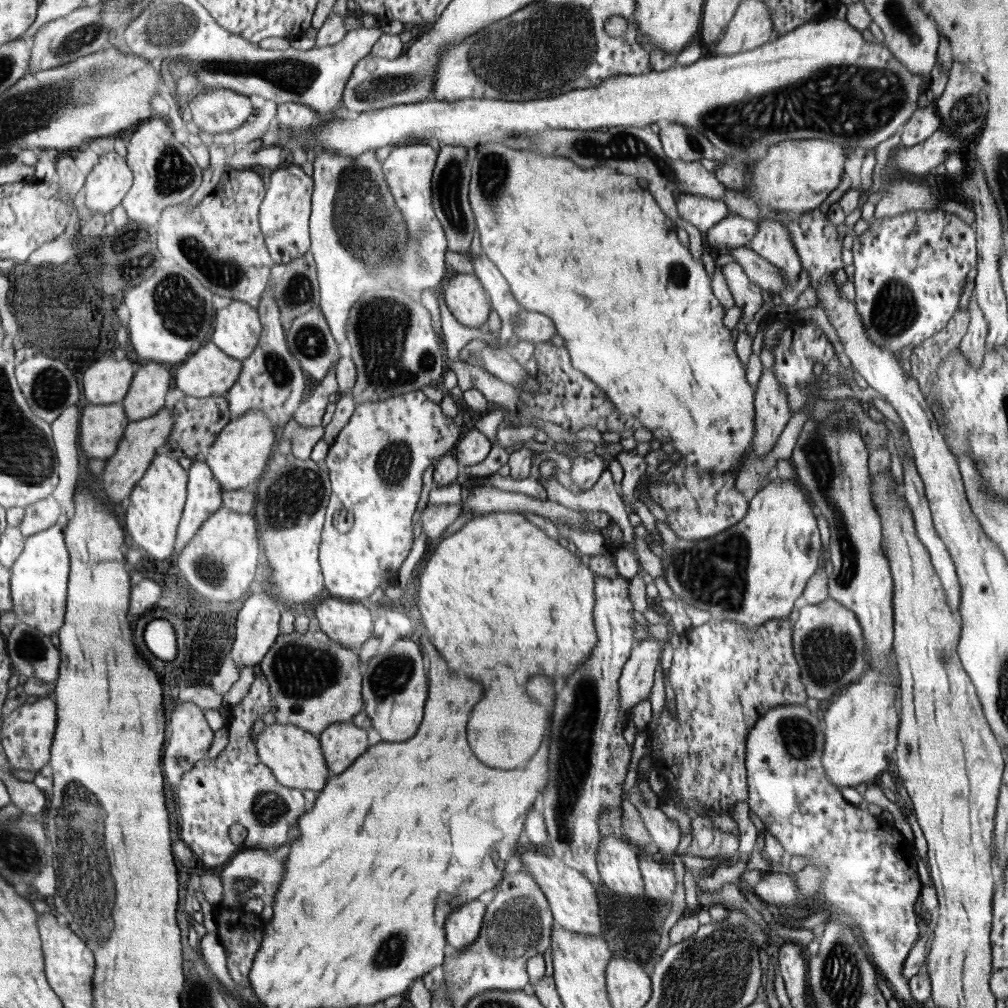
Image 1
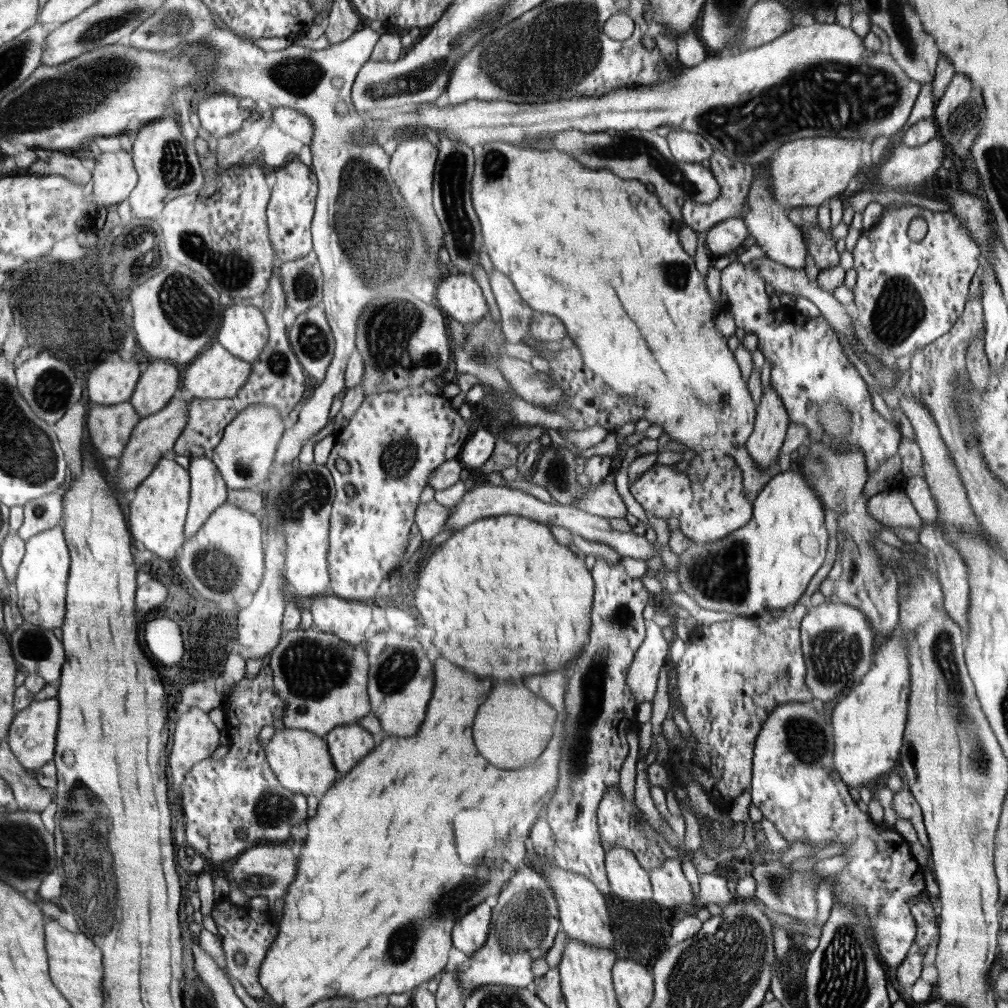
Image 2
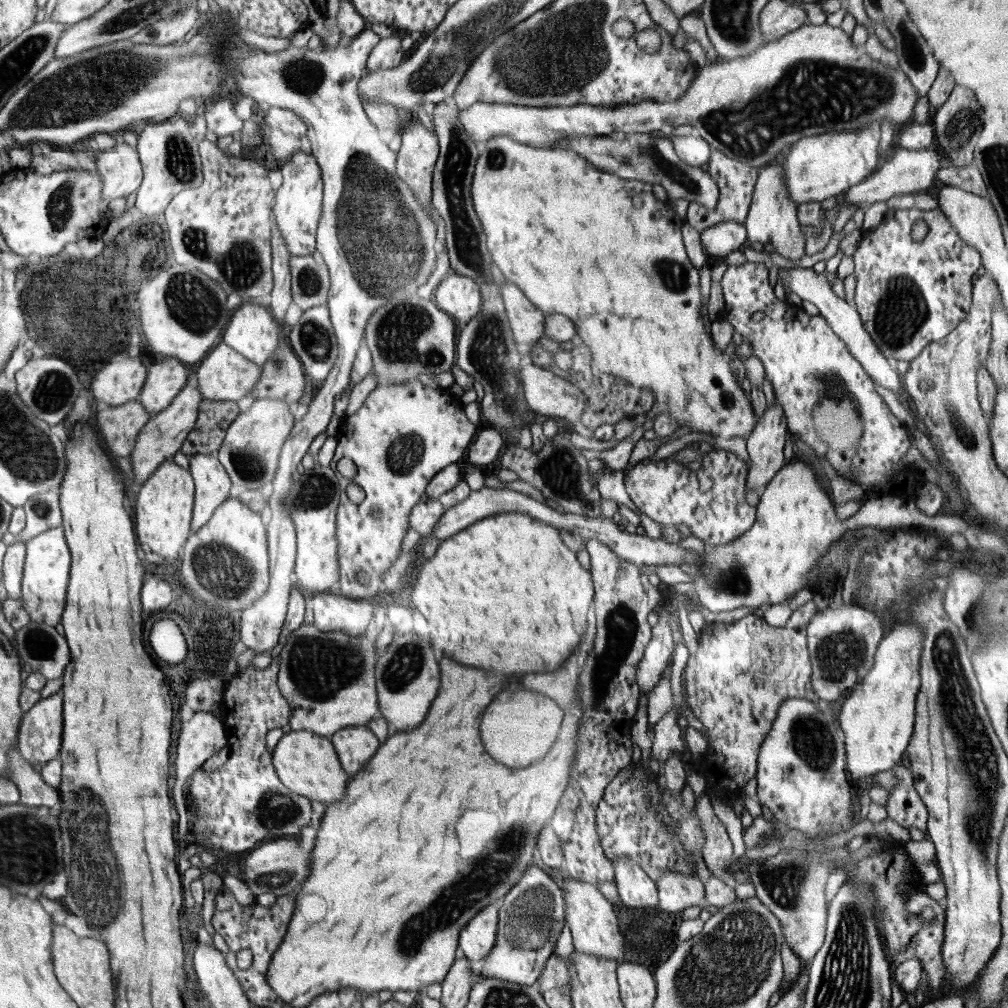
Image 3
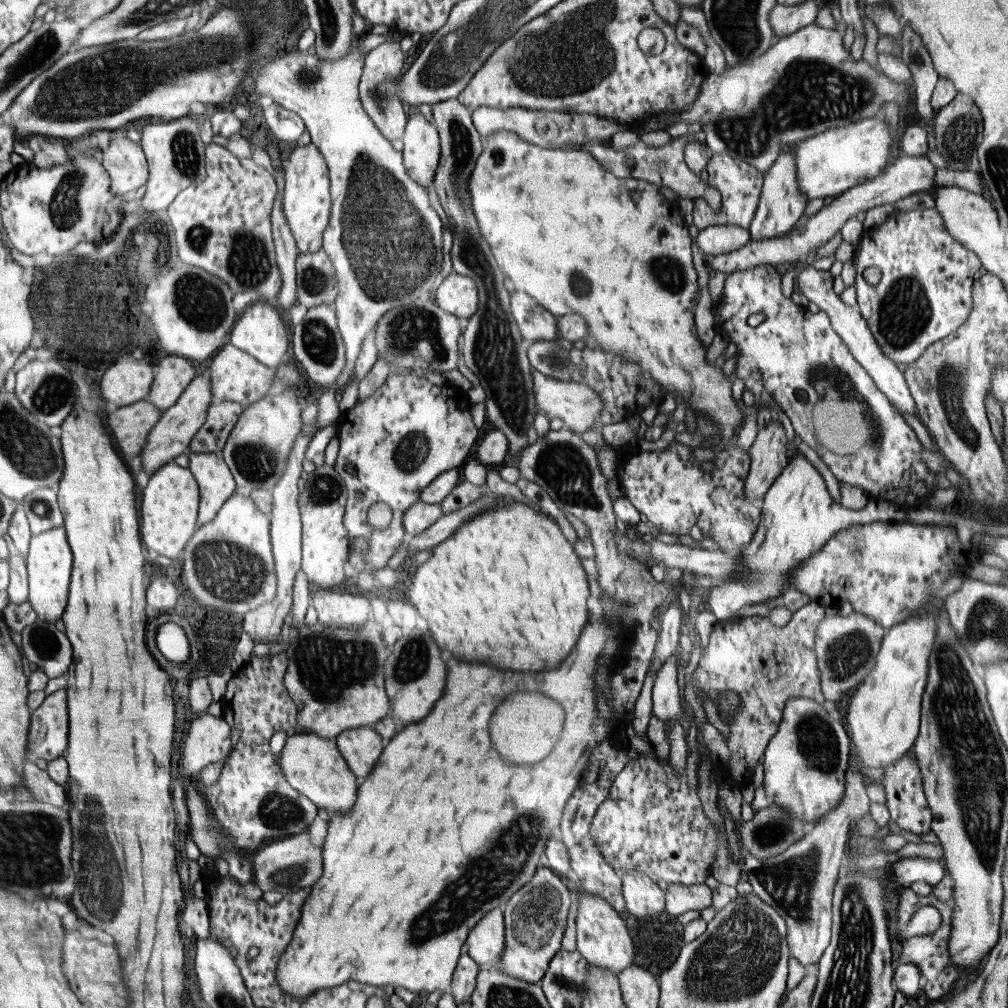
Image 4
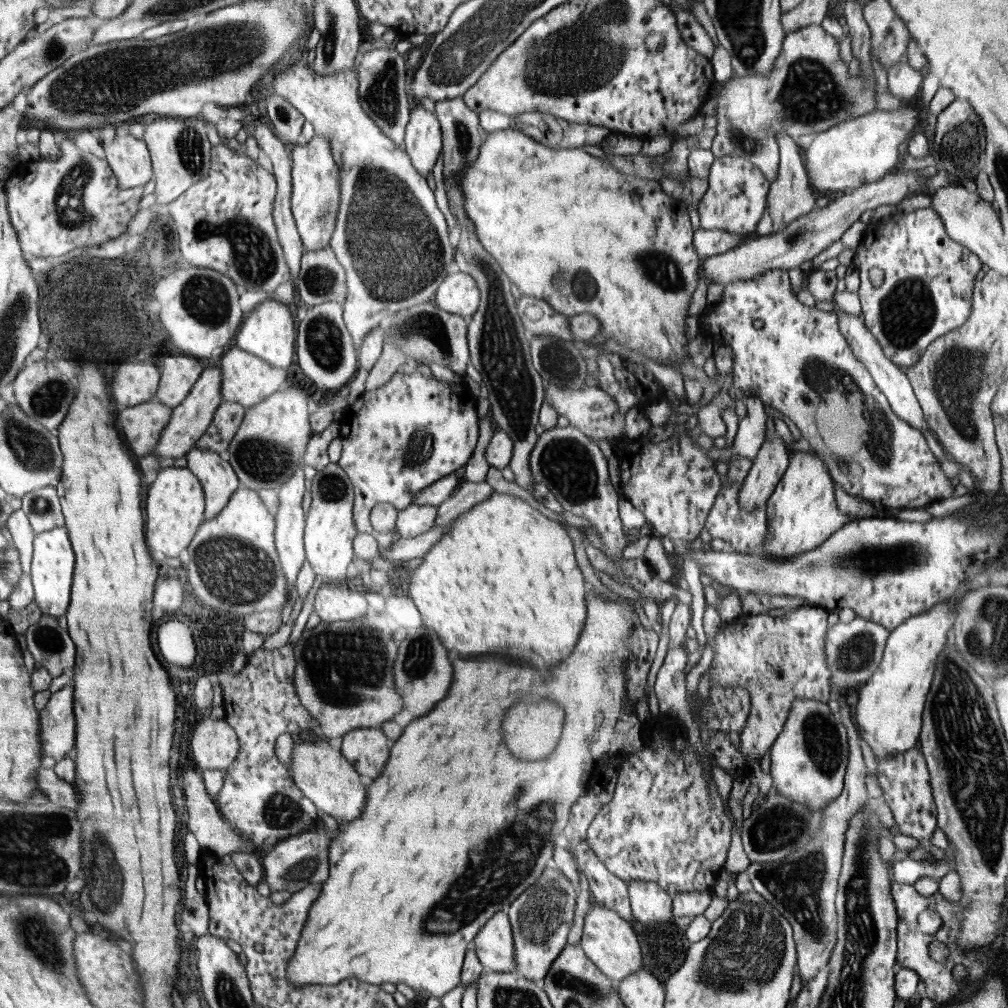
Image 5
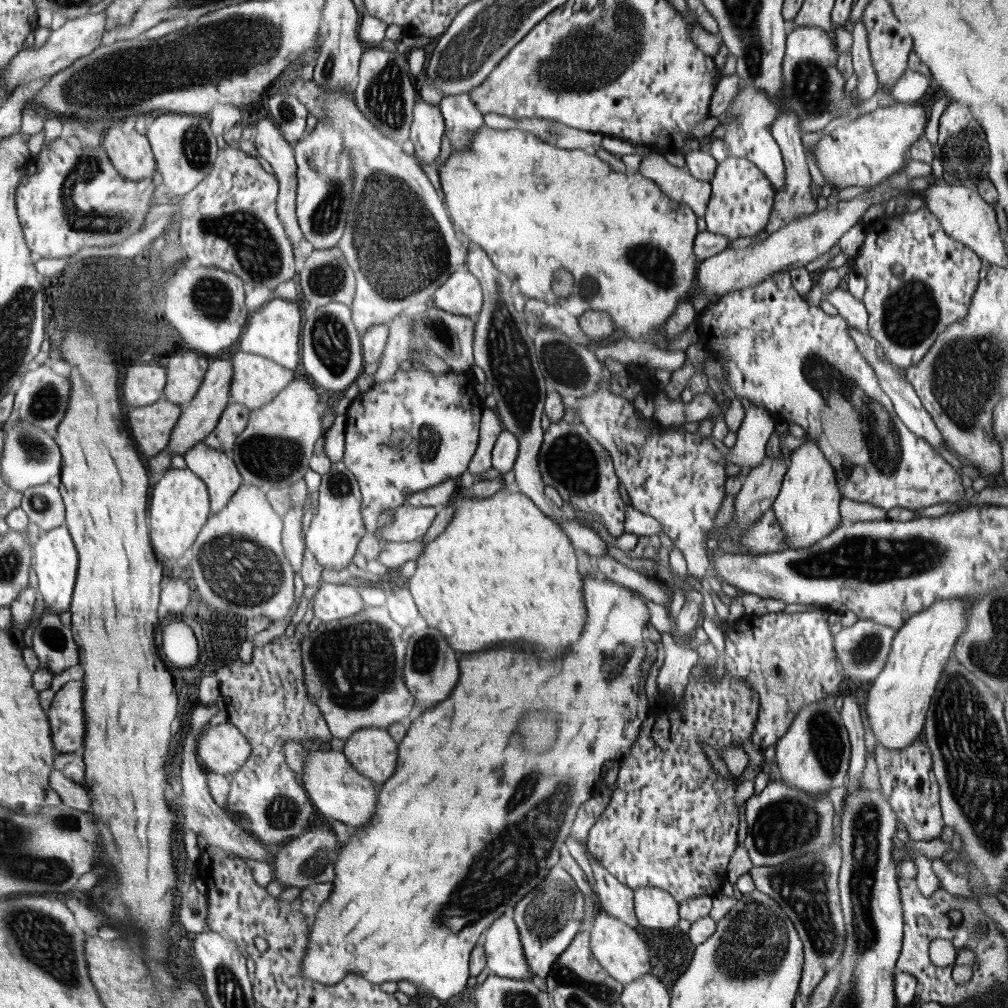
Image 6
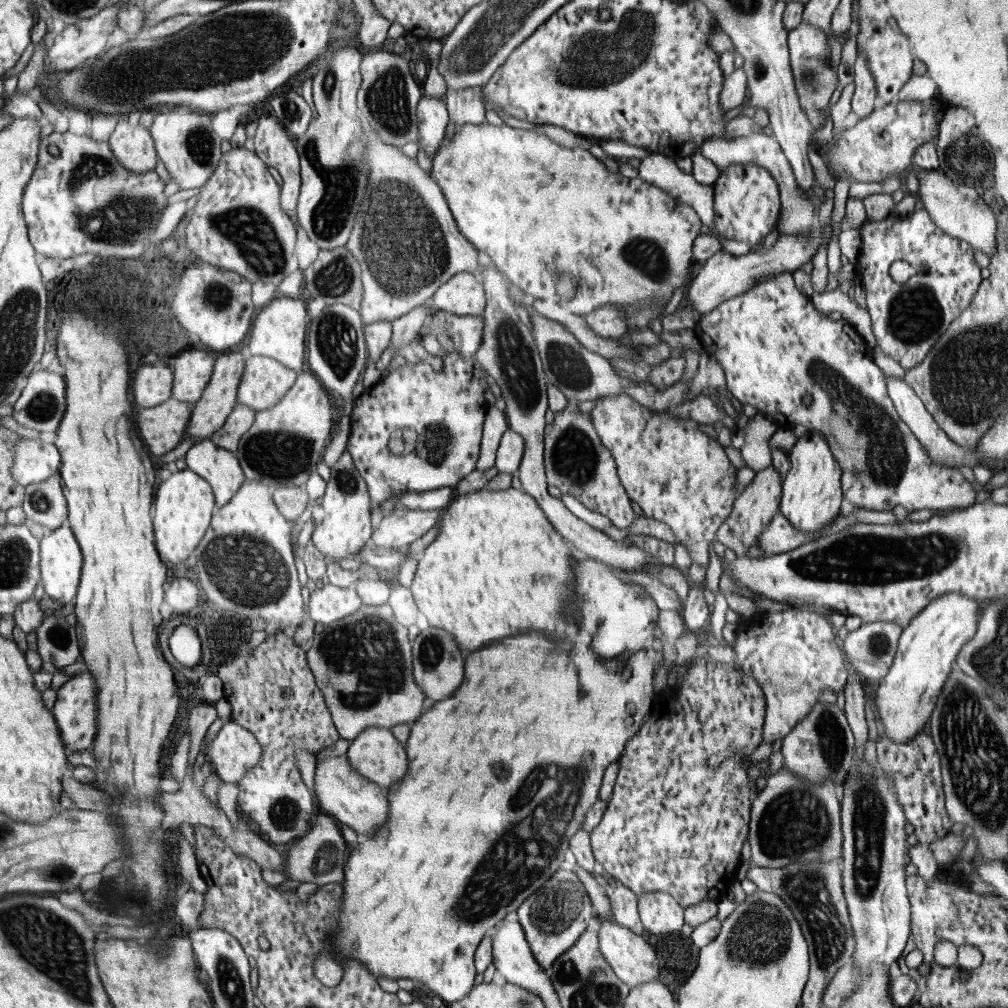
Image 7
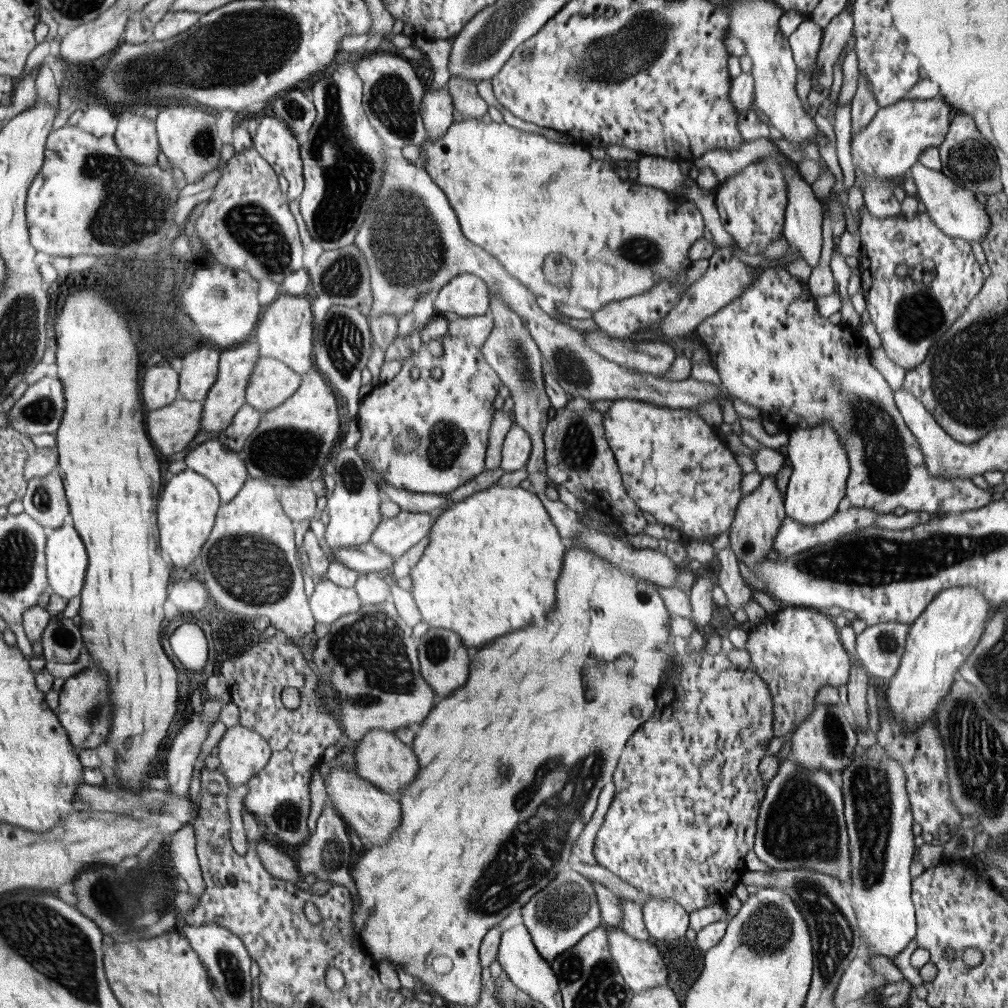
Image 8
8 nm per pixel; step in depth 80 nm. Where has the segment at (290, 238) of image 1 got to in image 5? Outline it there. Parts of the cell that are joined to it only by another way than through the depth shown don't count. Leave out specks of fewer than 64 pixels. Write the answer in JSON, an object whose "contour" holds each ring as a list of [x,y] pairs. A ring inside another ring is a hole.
{"contour":[[[315,134],[310,141],[297,143],[291,160],[292,214],[302,236],[304,251],[317,251],[328,246],[335,233],[341,199],[340,167],[324,135]]]}

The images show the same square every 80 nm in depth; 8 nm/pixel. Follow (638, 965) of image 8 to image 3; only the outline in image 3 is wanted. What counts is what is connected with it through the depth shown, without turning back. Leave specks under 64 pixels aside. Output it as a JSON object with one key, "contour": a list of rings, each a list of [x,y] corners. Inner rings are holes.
{"contour":[[[578,878],[564,879],[562,894],[566,903],[565,924],[568,924],[571,930],[575,950],[622,963],[624,961],[624,936],[620,933],[618,926],[620,920],[618,920],[614,905],[596,889],[596,886]]]}

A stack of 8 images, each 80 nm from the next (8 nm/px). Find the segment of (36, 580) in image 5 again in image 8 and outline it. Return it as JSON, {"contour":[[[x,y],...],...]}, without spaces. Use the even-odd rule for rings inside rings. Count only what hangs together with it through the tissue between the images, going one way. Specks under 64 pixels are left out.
{"contour":[[[70,515],[65,518],[65,522],[60,528],[53,529],[50,533],[46,552],[48,582],[51,582],[53,593],[70,600],[80,595],[85,585],[85,577],[89,566],[87,547],[79,531],[75,529]]]}

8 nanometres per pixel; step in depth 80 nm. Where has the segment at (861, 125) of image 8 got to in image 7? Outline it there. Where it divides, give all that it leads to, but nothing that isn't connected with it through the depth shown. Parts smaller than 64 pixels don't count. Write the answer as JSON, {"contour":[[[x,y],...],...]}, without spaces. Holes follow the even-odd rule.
{"contour":[[[859,50],[853,69],[855,91],[851,100],[851,111],[858,116],[858,120],[862,120],[874,110],[874,98],[877,92],[868,62],[863,54],[859,54]]]}

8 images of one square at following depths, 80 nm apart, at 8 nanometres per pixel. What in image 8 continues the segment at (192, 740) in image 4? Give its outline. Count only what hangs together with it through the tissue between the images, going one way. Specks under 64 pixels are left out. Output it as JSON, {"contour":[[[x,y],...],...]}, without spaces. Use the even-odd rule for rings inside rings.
{"contour":[[[242,725],[230,727],[218,743],[221,771],[234,788],[248,783],[271,761],[272,746],[263,735]]]}

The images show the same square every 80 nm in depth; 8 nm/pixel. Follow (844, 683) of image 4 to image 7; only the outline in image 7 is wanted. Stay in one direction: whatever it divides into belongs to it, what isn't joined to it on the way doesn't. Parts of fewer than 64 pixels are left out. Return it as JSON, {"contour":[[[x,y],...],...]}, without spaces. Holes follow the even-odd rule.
{"contour":[[[868,622],[862,623],[858,630],[849,631],[846,639],[839,640],[840,648],[846,658],[850,669],[854,669],[864,679],[876,680],[884,678],[897,651],[897,642],[902,634],[903,628],[893,622]]]}

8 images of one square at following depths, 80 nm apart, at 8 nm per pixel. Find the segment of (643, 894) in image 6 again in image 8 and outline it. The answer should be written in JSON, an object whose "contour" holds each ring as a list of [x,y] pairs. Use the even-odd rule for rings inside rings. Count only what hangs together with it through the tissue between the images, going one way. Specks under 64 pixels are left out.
{"contour":[[[651,898],[643,905],[643,921],[654,940],[678,940],[685,936],[690,924],[690,913],[670,899]]]}

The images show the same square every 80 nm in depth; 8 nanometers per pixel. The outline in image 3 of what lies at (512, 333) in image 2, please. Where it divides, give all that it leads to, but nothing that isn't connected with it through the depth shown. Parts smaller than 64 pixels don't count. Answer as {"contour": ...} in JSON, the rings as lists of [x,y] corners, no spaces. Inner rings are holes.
{"contour":[[[513,283],[500,284],[500,292],[516,344],[519,347],[534,346],[545,334],[546,315],[537,310]]]}

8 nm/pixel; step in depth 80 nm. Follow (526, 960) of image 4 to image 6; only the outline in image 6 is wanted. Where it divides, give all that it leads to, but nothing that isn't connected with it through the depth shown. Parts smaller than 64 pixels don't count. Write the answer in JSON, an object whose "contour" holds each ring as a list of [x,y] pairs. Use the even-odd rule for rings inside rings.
{"contour":[[[558,862],[540,885],[516,903],[513,919],[520,933],[527,963],[536,981],[543,981],[548,976],[554,961],[580,932],[585,897],[577,887],[574,878]]]}

